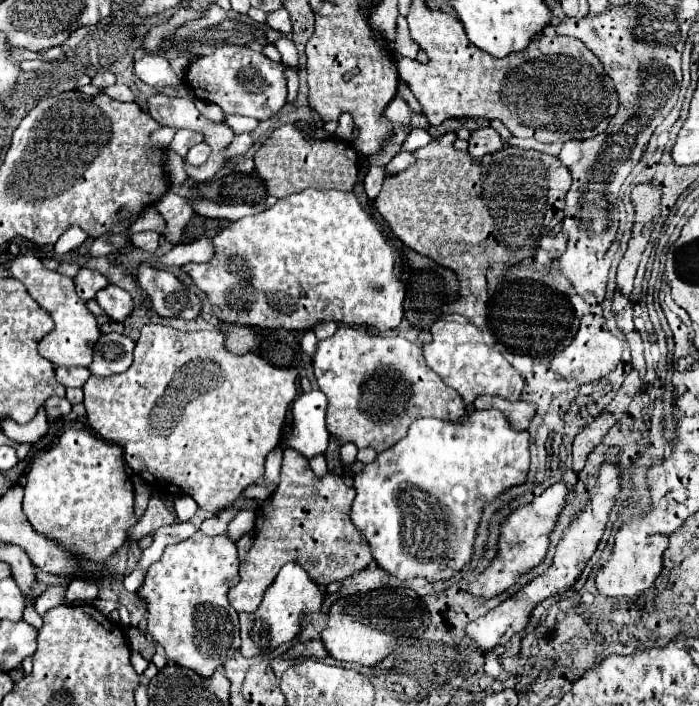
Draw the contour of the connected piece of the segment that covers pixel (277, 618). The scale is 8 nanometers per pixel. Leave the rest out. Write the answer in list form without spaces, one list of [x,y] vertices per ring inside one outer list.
[[[285,563],[277,573],[275,581],[267,587],[261,605],[255,613],[239,613],[241,621],[241,653],[243,657],[253,657],[259,653],[273,651],[277,645],[291,641],[299,633],[299,619],[309,611],[321,607],[321,589],[307,577],[307,571],[295,563]]]

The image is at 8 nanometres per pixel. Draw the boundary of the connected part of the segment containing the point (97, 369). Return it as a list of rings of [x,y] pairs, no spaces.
[[[101,335],[93,347],[93,361],[89,365],[91,375],[107,377],[127,371],[133,361],[133,347],[135,343],[125,335]]]

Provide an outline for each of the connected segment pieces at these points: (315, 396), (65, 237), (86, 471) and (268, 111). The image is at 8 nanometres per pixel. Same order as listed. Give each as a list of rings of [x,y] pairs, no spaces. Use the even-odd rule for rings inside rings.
[[[321,391],[301,393],[293,403],[293,433],[287,447],[299,451],[303,457],[325,453],[329,445],[329,431],[325,427],[327,397]]]
[[[73,225],[73,227],[69,227],[69,229],[59,237],[59,241],[55,243],[55,249],[53,249],[53,251],[55,251],[57,255],[69,253],[69,251],[81,247],[81,245],[85,243],[85,239],[87,239],[87,233],[85,233],[83,229],[79,229],[77,225]]]
[[[67,429],[65,433],[61,433],[57,445],[43,451],[31,463],[25,483],[23,513],[41,535],[67,545],[77,555],[105,563],[125,543],[127,529],[137,521],[133,515],[133,483],[125,471],[123,449],[119,445],[103,441],[91,431]]]
[[[223,45],[211,55],[195,57],[187,67],[187,85],[197,99],[215,103],[225,113],[247,115],[259,121],[273,117],[287,101],[283,65],[245,45]]]

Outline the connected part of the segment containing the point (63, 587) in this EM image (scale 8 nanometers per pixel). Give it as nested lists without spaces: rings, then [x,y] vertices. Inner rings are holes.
[[[68,583],[49,587],[49,589],[35,601],[35,609],[37,609],[37,613],[39,613],[39,615],[45,615],[49,609],[63,604],[65,602],[67,588]]]

